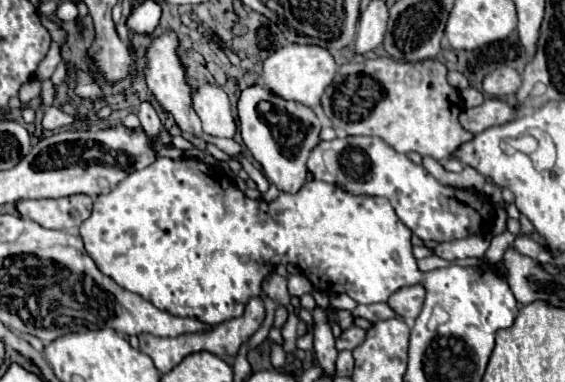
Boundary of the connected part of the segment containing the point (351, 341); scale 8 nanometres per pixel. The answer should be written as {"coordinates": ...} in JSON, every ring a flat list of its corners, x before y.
{"coordinates":[[352,325,352,327,348,327,348,329,344,329,340,333,340,337,336,339,336,349,338,351,342,351,342,349,350,349,352,351,354,347,358,347,364,341,364,337,366,337,366,331,356,327,356,325]]}

